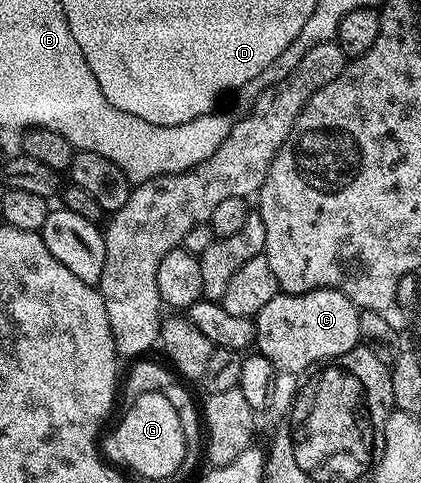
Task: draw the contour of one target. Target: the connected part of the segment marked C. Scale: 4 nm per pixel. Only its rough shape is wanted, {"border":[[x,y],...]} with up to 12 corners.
{"border":[[337,289],[278,292],[255,318],[278,374],[358,348],[359,310]]}

